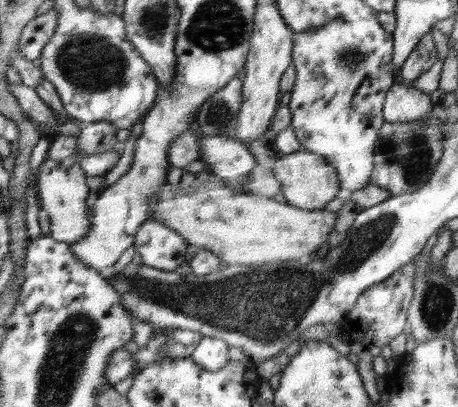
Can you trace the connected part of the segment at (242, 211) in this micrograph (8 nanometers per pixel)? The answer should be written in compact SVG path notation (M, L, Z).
M170 183L161 185L157 193L157 205L153 207L150 218L161 221L163 224L170 226L181 235L185 241L193 246L207 249L215 253L224 265L269 265L271 262L292 261L301 259L302 256L309 256L310 253L317 251L321 245L329 242L330 234L334 232L335 223L337 223L337 212L332 213L330 210L317 209L305 210L298 206L292 206L286 202L276 202L268 197L258 197L258 195L234 195L222 201L194 201L192 195L192 185L179 183L172 186Z

